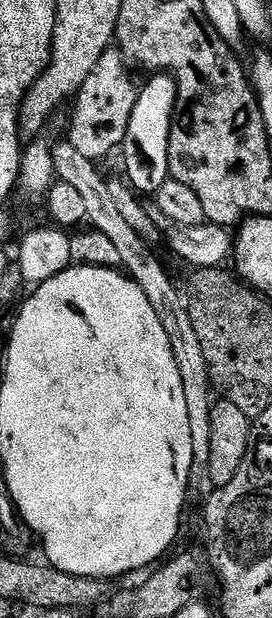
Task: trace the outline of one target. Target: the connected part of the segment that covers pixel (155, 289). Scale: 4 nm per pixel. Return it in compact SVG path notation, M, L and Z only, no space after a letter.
M63 138L61 142L55 142L53 152L53 166L56 179L60 182L72 185L80 193L87 207L88 223L109 237L109 240L119 250L122 267L141 288L149 299L153 312L161 323L161 328L169 339L170 347L173 348L174 360L177 362L177 370L181 375L182 388L185 393L185 404L189 411L190 435L193 438L193 464L190 470L189 484L192 489L207 486L210 483L208 476L209 460L212 459L212 436L211 408L213 405L213 387L211 377L208 374L208 364L205 361L205 352L202 351L201 340L194 331L193 320L189 317L186 301L169 276L166 268L158 256L151 250L152 247L123 219L118 211L113 196L109 191L109 180L104 177L96 167L96 161L82 155L73 146L70 140Z

